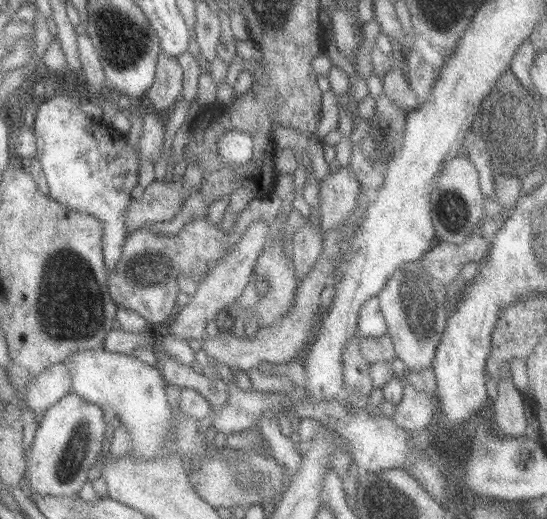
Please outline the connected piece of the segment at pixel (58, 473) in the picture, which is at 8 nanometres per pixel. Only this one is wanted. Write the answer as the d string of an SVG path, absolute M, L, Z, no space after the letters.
M73 391L66 393L40 418L31 445L24 450L24 471L21 489L33 501L34 496L77 496L85 474L94 466L105 432L105 413L94 404L85 402Z

